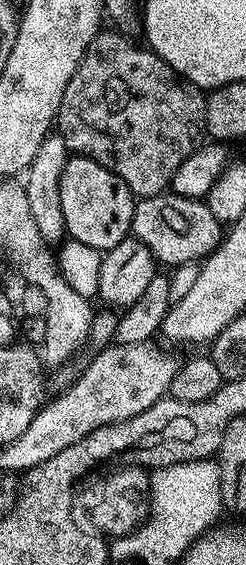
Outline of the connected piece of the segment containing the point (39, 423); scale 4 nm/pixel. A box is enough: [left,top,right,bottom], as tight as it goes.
[30,340,177,459]

